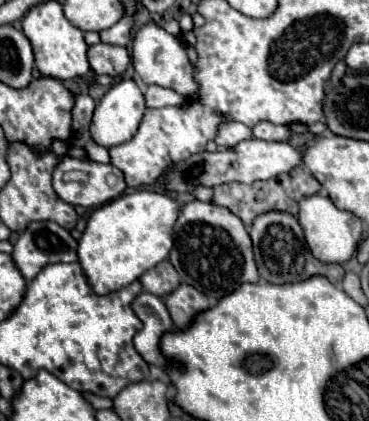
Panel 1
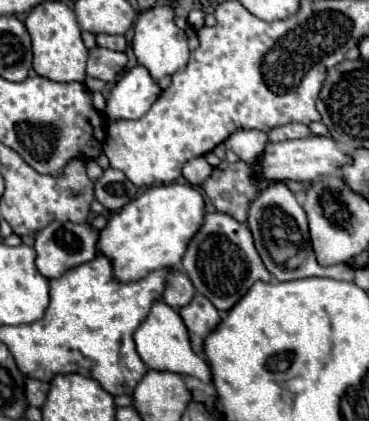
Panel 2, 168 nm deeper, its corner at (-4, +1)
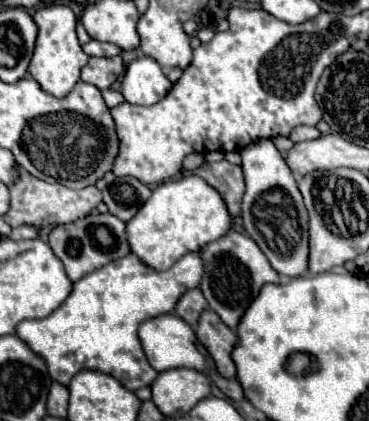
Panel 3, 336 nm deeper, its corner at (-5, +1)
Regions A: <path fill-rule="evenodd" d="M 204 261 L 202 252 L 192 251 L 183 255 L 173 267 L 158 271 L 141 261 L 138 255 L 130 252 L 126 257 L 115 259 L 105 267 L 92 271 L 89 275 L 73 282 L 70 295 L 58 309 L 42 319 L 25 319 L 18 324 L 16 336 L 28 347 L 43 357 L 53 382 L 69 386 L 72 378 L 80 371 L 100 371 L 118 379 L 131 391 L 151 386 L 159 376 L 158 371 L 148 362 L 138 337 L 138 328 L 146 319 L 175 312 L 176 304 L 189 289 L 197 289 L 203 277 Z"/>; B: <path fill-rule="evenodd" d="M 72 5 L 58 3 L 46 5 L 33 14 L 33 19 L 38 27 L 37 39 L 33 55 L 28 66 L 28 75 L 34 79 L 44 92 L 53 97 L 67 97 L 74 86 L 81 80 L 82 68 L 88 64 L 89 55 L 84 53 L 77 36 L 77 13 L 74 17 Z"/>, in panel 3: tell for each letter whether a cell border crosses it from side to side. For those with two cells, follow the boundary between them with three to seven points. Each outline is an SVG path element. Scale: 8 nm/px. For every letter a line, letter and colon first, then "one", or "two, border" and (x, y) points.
A: one
B: one

